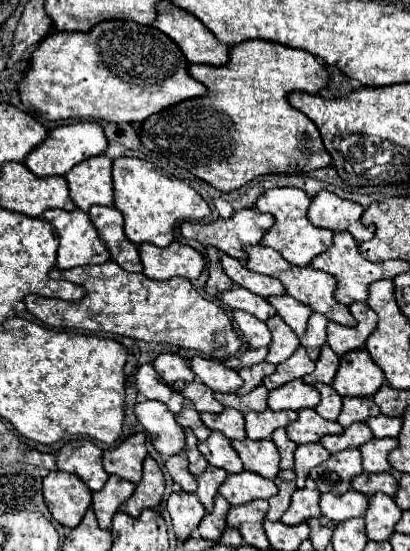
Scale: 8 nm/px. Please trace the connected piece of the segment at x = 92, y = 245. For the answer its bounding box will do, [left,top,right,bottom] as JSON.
[43,210,111,268]

